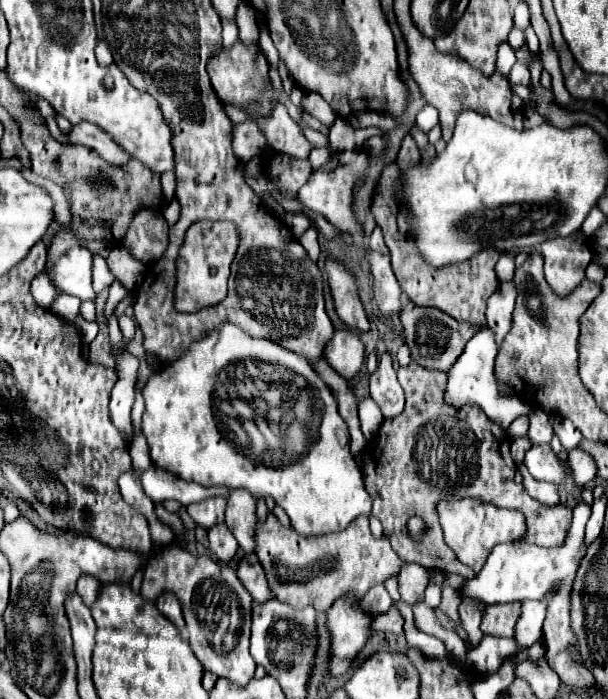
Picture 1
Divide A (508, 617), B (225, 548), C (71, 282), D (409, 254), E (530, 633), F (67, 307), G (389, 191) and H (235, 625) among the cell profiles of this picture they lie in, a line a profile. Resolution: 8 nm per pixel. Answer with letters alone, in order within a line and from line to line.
A
B
C
D G
E
F
H

